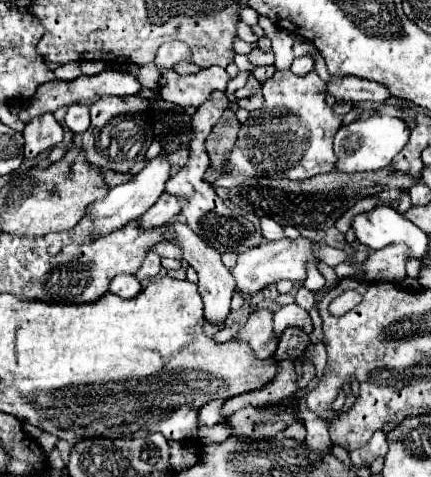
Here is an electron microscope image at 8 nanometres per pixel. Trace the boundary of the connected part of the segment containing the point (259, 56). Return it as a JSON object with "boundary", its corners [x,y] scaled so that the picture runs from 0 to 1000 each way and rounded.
{"boundary":[[[592,99],[573,119],[582,124],[582,132],[596,132],[596,136],[633,136],[638,132],[638,115],[629,107],[615,111],[601,99]]]}

